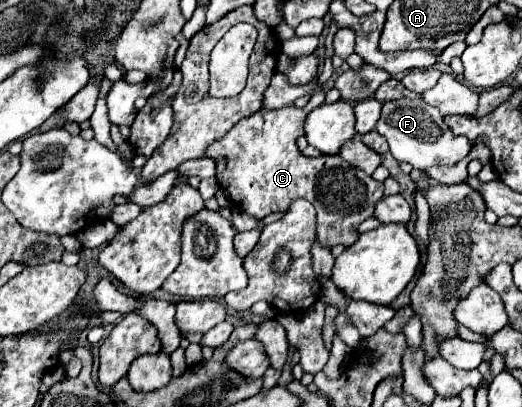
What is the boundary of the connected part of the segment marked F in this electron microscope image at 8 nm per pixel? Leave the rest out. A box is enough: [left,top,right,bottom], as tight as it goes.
[375,98,471,170]

